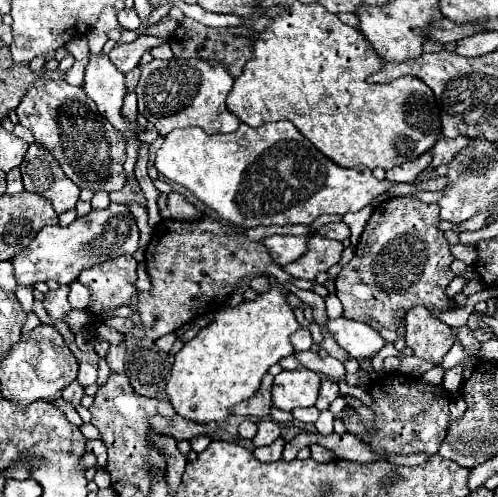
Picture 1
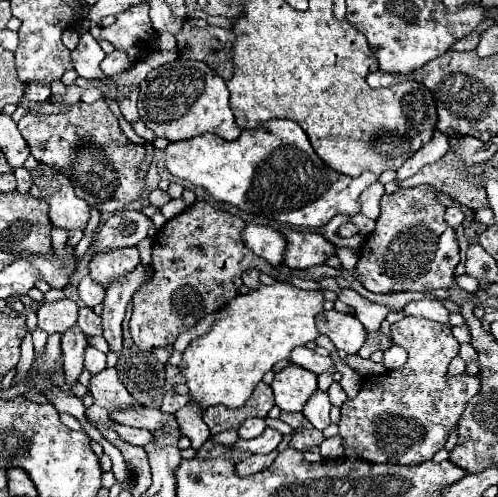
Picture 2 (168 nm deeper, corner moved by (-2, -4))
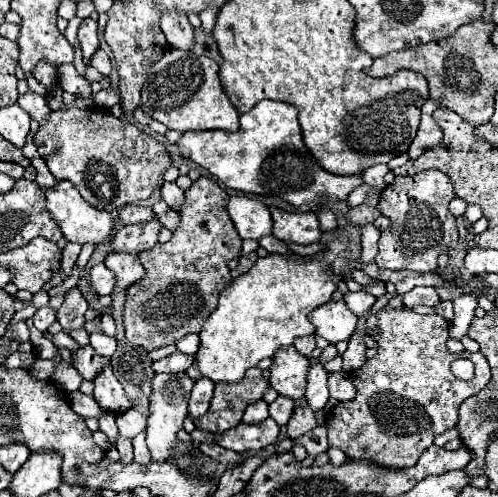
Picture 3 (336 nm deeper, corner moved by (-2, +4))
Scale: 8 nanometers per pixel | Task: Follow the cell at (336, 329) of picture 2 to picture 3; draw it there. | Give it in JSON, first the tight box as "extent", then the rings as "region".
{"extent":[310,300,356,344],"region":[[[344,300],[326,302],[318,310],[310,312],[310,322],[316,326],[316,336],[322,336],[330,344],[350,340],[356,330],[356,316],[346,308]]]}

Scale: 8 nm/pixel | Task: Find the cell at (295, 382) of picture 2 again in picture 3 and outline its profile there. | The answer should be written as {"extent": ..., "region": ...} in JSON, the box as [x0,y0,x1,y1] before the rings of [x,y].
{"extent":[270,346,310,400],"region":[[[294,346],[282,348],[272,358],[270,366],[270,386],[292,400],[304,398],[306,392],[306,372],[310,368],[310,360],[302,356]]]}

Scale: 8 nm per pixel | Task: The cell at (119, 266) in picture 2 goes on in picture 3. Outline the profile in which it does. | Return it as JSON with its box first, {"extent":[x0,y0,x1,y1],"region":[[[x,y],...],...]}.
{"extent":[110,218,162,254],"region":[[[156,218],[152,222],[146,222],[146,224],[122,226],[110,242],[110,252],[140,254],[142,250],[150,250],[158,242],[160,228],[162,228],[162,224]]]}

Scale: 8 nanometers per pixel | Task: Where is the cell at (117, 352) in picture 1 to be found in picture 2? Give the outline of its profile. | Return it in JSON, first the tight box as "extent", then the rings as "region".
{"extent":[102,263,146,354],"region":[[[140,263],[132,272],[110,284],[104,298],[102,310],[102,330],[104,338],[112,352],[120,354],[122,350],[122,320],[126,312],[126,304],[132,300],[132,294],[146,282],[145,269]]]}

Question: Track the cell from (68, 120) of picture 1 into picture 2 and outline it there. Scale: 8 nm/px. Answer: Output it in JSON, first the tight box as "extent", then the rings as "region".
{"extent":[18,100,146,212],"region":[[[106,100],[94,104],[78,102],[66,114],[26,114],[18,128],[30,146],[32,156],[70,178],[74,192],[98,212],[118,212],[130,202],[140,200],[144,180],[138,178],[140,164],[146,158],[146,148],[134,144],[120,130],[116,116],[110,112]]]}

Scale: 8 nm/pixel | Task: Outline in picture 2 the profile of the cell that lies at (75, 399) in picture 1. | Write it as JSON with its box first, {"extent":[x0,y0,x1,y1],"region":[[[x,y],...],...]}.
{"extent":[62,324,88,382],"region":[[[74,324],[68,332],[62,334],[62,358],[64,358],[64,372],[66,382],[76,382],[82,368],[84,368],[84,350],[88,346],[86,334]]]}

